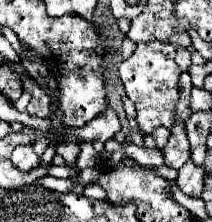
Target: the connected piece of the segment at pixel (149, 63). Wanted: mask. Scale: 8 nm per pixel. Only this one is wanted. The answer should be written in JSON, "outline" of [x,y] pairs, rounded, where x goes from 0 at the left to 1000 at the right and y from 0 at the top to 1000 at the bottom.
{"outline":[[[693,189],[646,198],[627,252],[561,297],[561,351],[590,387],[599,432],[627,450],[646,495],[646,568],[675,604],[712,604],[741,568],[807,577],[825,550],[825,468],[844,450],[844,333],[854,306],[825,279],[835,207],[797,189]]]}

